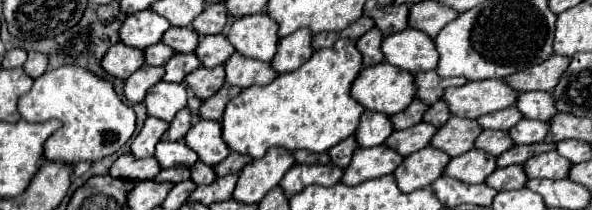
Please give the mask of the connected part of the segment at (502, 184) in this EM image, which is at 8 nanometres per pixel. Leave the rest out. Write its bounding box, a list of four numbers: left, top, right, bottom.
[485,165,527,191]

